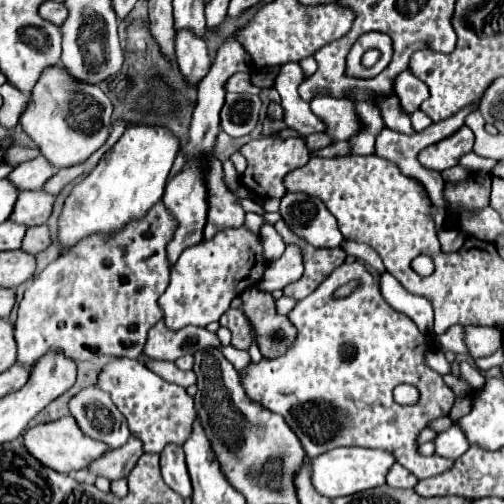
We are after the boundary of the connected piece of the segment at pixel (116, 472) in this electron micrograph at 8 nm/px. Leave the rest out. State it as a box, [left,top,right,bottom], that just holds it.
[89,437,143,481]

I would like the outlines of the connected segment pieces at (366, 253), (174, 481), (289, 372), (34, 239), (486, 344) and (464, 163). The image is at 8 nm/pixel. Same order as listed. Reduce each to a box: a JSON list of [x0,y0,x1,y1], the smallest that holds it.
[[341,241,385,273],[161,445,193,499],[239,261,455,479],[21,225,49,253],[465,327,501,359],[459,151,495,173]]

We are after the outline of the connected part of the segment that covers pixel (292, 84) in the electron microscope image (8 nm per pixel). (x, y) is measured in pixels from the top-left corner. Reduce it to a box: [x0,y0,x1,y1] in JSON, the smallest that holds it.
[275,63,305,97]

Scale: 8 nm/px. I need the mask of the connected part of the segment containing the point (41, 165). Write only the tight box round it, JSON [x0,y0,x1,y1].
[9,155,55,191]

